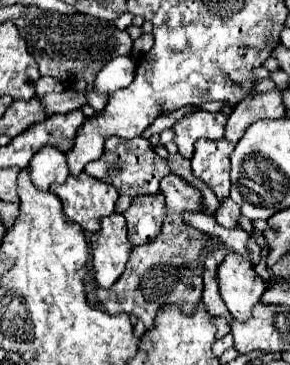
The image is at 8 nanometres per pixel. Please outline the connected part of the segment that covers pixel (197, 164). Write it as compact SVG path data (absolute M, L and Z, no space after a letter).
M197 140L195 154L191 158L193 174L203 180L221 202L229 196L229 156L233 148L235 144L227 140Z

